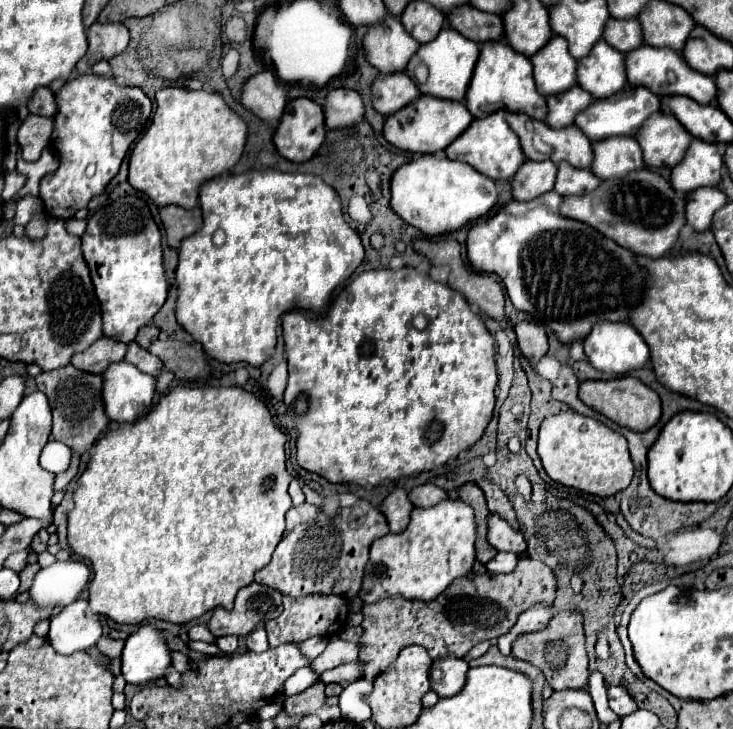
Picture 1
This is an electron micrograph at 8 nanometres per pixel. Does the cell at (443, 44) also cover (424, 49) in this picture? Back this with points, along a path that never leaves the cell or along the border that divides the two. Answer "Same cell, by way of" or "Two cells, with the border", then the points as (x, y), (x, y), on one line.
Same cell, by way of (434, 53)

